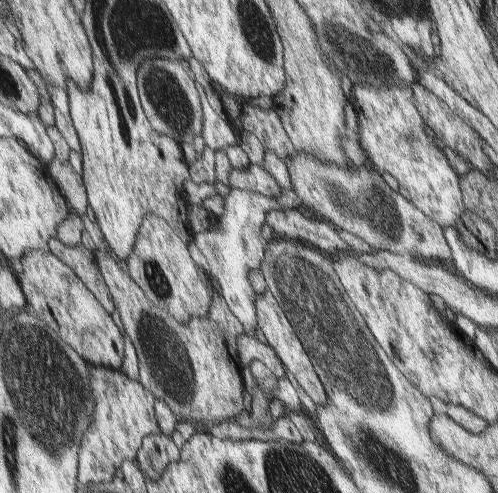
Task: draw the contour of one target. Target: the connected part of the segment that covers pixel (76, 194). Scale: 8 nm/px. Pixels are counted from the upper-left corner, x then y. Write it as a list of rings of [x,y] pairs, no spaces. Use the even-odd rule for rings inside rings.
[[[58,156],[52,159],[52,163],[46,163],[45,167],[58,185],[63,197],[73,206],[74,212],[86,215],[90,203],[83,175],[76,173],[70,163],[64,163]]]

